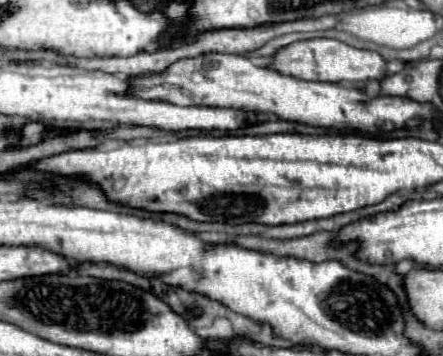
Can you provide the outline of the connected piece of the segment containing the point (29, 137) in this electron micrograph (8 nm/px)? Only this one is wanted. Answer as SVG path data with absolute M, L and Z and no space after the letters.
M28 122L22 130L22 144L36 144L44 136L48 136L48 134L40 122Z

